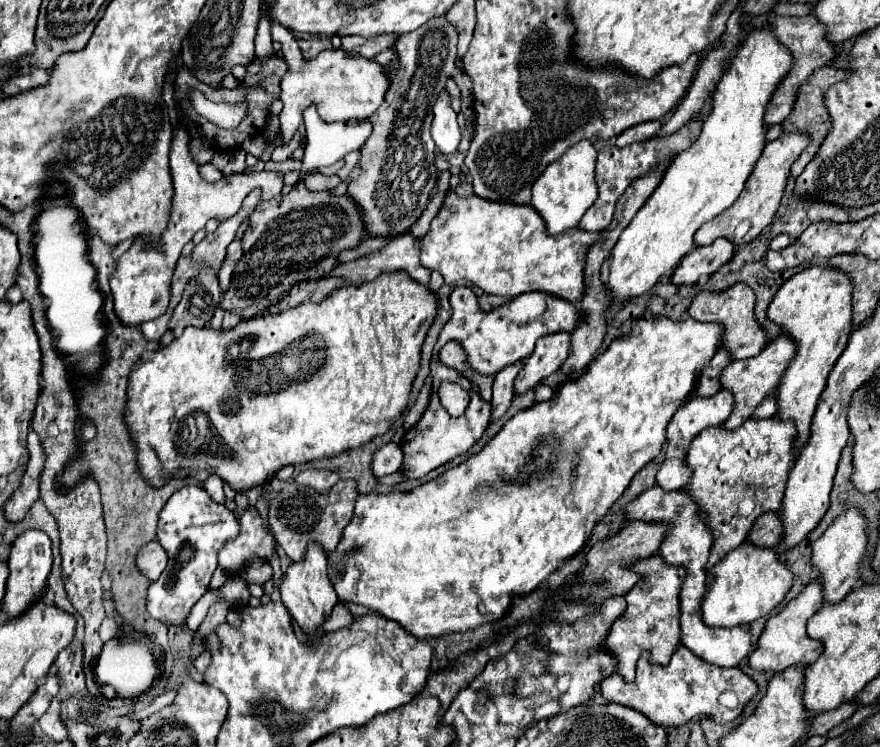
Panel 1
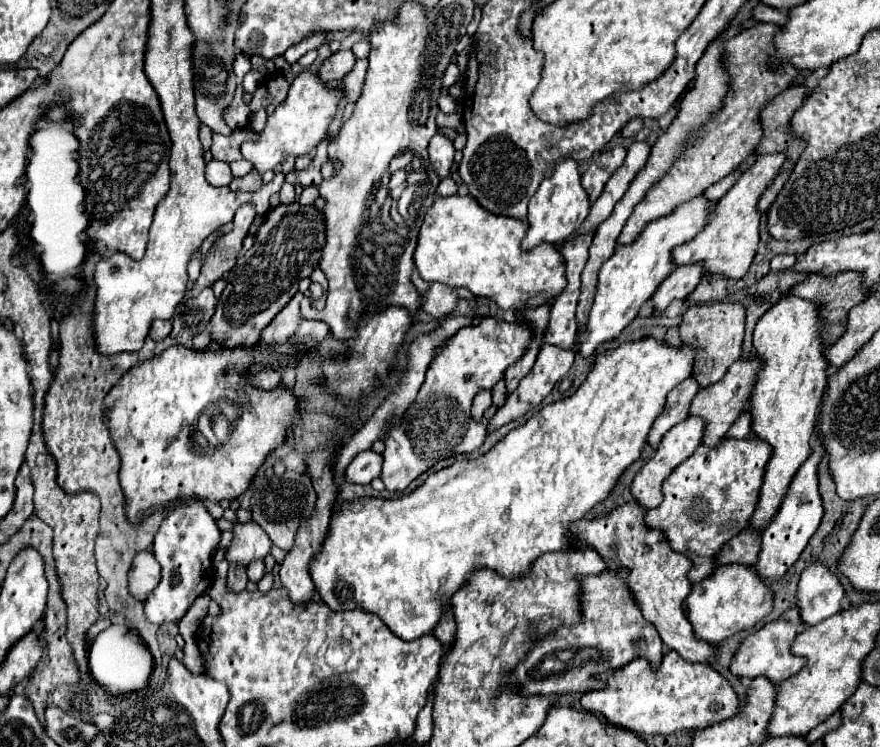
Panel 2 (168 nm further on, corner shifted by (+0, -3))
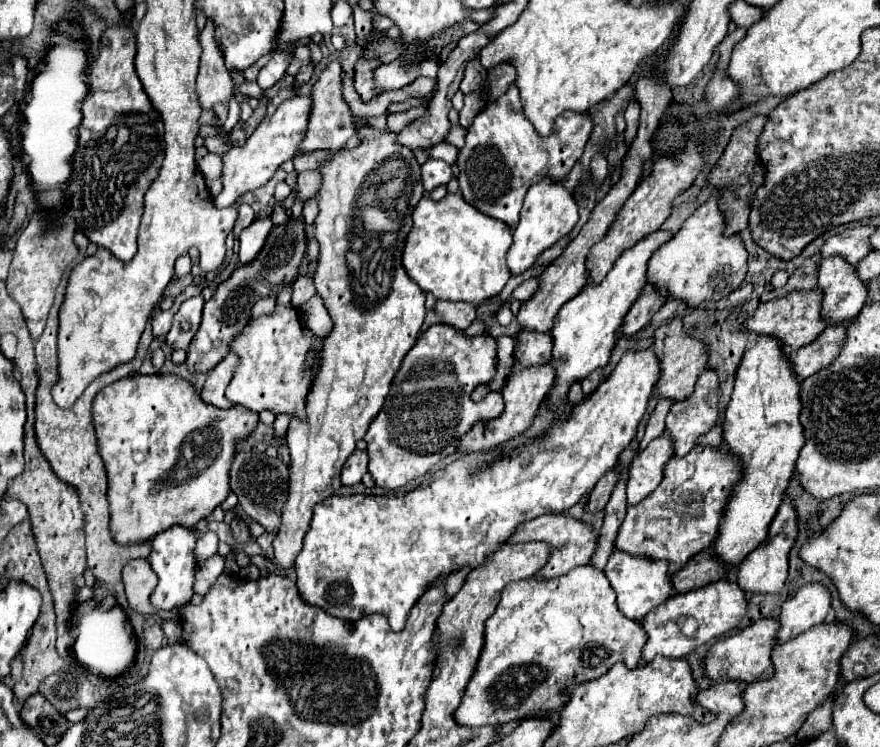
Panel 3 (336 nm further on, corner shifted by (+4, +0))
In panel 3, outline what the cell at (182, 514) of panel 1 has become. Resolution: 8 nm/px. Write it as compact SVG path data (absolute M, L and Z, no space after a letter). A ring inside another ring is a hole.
M170 528L162 534L158 534L152 540L152 554L148 558L152 570L160 578L156 590L152 592L152 606L156 610L172 610L182 608L192 598L194 588L194 570L196 570L196 558L194 558L194 546L196 546L196 534L190 528Z

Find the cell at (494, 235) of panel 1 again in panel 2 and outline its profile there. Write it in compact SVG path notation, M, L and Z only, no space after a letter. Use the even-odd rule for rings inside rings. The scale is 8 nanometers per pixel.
M450 195L450 197L436 197L434 205L428 209L418 245L414 251L414 261L420 271L420 277L424 281L440 281L450 287L464 287L476 297L492 299L502 309L530 309L544 303L550 303L566 289L566 263L560 253L560 249L552 243L542 243L534 249L524 251L522 239L526 237L526 225L528 221L522 219L510 219L502 215L494 215L480 207L472 195Z

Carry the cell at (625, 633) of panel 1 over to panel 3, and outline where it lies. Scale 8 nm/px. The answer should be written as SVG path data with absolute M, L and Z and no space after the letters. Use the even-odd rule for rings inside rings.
M586 564L552 580L526 578L520 582L510 582L502 590L496 612L484 624L484 646L462 702L454 712L454 720L466 728L498 728L514 720L538 718L564 704L562 692L570 684L594 680L606 674L618 662L622 662L626 668L638 668L644 644L646 634L642 632L640 622L622 616L616 606L616 594L604 570Z

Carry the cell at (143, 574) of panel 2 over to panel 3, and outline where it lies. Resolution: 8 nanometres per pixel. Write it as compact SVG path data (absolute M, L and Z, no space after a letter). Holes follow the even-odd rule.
M130 560L130 564L122 570L122 580L130 608L140 614L152 614L150 594L158 584L158 576L150 568L148 560Z

